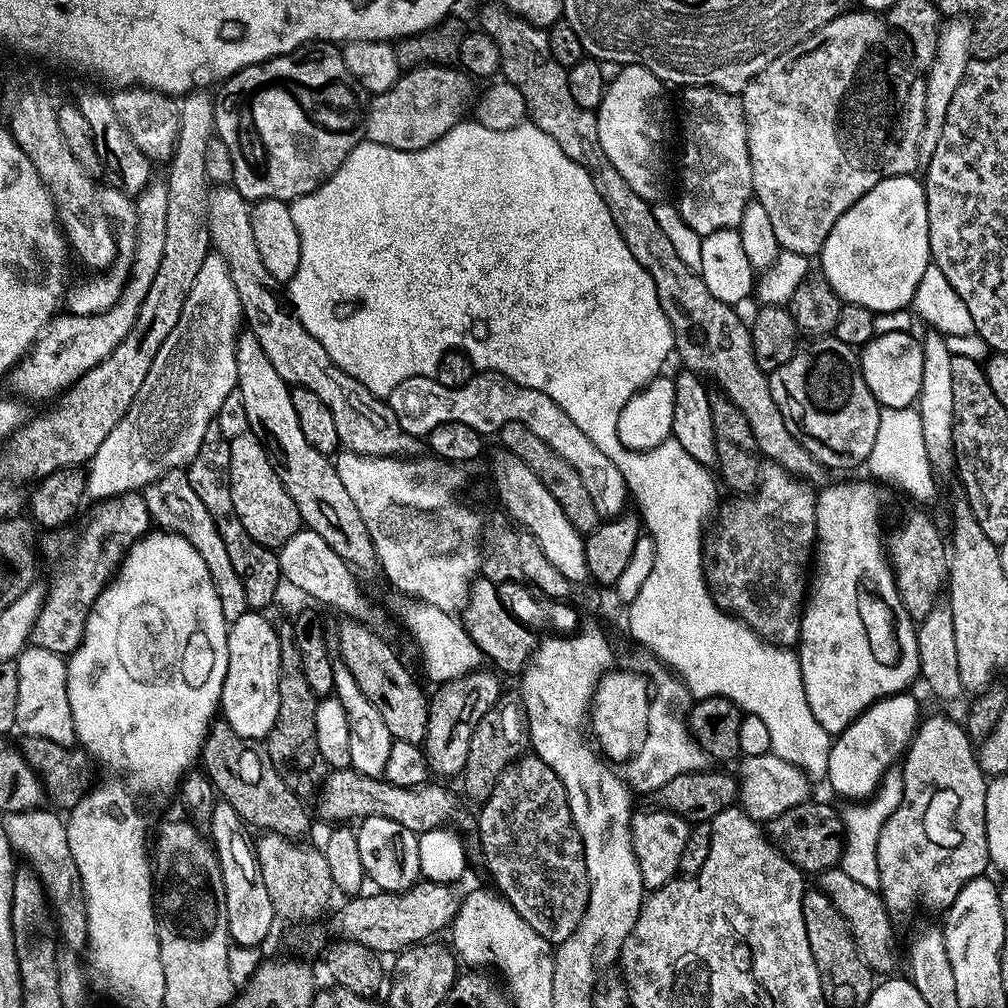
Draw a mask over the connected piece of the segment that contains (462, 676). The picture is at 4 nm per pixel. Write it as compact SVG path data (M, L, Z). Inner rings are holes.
M464 670L443 681L428 702L428 728L424 731L422 747L429 769L440 776L459 777L470 754L472 726L484 709L490 707L502 695L501 677L495 671L472 672Z

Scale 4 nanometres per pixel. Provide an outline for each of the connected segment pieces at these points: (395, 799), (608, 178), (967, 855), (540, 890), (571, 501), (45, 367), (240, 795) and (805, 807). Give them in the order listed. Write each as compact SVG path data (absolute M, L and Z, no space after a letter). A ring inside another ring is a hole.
M351 766L329 771L319 789L319 796L320 812L331 822L352 822L352 819L355 821L365 816L381 816L390 818L417 834L441 827L442 822L452 822L448 820L454 819L460 808L455 794L447 792L435 782L403 788L389 784L383 778L363 775Z
M500 2L488 4L481 10L478 28L479 31L490 34L490 38L494 38L494 42L498 42L500 72L507 83L518 86L518 91L521 92L528 107L527 119L531 123L537 124L546 134L550 134L550 138L554 138L554 142L558 142L558 146L562 146L562 150L571 160L588 169L590 178L594 182L594 190L598 190L598 194L602 194L602 202L606 202L606 206L614 218L614 226L618 226L618 234L622 234L626 246L630 246L630 254L634 254L634 258L652 275L652 280L656 283L660 308L666 314L668 325L672 328L674 352L675 355L678 354L684 359L683 367L697 374L703 374L705 377L707 377L706 375L713 376L720 383L721 390L724 391L721 393L740 409L746 422L752 428L755 447L761 453L764 451L766 455L772 456L768 458L773 461L783 461L785 459L783 456L791 454L794 441L786 430L778 406L772 400L768 376L760 369L752 353L752 334L749 325L745 321L744 324L740 321L736 310L725 306L721 300L715 300L710 294L710 290L706 290L704 280L700 275L693 269L691 272L684 265L684 260L680 257L675 242L664 233L663 226L656 221L656 216L652 213L653 205L637 194L630 186L630 182L626 182L626 178L622 178L622 174L618 174L618 170L610 162L610 158L606 158L606 150L602 150L602 142L598 142L598 122L595 111L591 108L578 106L578 102L574 102L574 97L570 95L568 69L563 68L556 61L554 54L550 54L547 31L535 28L533 24L526 22L520 16L515 16Z
M932 716L929 720L924 718L919 721L915 735L902 756L902 771L904 774L902 802L898 802L898 810L894 810L890 818L886 818L886 826L882 826L882 834L878 834L878 878L880 879L878 891L884 899L884 905L893 914L910 911L915 906L916 900L921 900L926 907L933 908L937 914L940 914L952 905L954 898L958 898L958 890L962 890L966 882L985 875L989 871L990 865L986 850L986 786L988 780L980 768L980 763L976 761L974 743L968 737L965 725L960 722L955 724L948 716Z
M526 754L513 760L504 768L502 774L499 775L498 782L495 783L493 793L490 794L490 798L487 799L487 802L481 805L479 812L479 816L478 814L476 816L476 835L478 834L480 840L480 846L488 872L496 884L494 885L495 889L513 906L514 910L518 912L524 922L526 922L534 932L538 933L539 936L542 936L542 938L552 943L554 946L564 943L574 934L574 930L578 928L578 924L580 924L580 920L582 920L582 916L584 916L586 904L588 904L589 882L585 866L585 857L583 855L583 844L577 830L574 828L566 792L560 778L556 776L554 770L552 770L546 762L541 760L538 756L535 754Z
M511 420L506 426L502 426L498 439L504 443L501 445L506 446L507 451L513 452L522 462L526 462L526 466L530 466L530 470L534 470L534 474L538 474L542 486L546 486L546 490L550 490L550 494L554 494L554 502L558 502L558 506L562 506L562 514L566 514L566 518L570 518L570 522L580 533L587 534L596 529L596 525L601 523L602 517L594 510L594 501L590 498L590 493L586 491L586 485L583 484L578 470L574 470L574 466L570 466L570 462L563 460L550 445L542 442L542 438L538 438L538 434L534 434L527 426L519 424L517 420Z
M141 207L137 214L135 248L130 263L132 272L127 273L121 296L112 308L92 316L57 315L27 355L10 372L12 388L18 395L25 396L28 400L44 400L55 392L63 393L84 373L89 372L94 365L101 364L110 355L114 346L118 346L118 342L122 342L122 338L126 338L126 334L134 326L136 309L139 308L142 298L146 298L146 290L150 290L154 274L158 274L165 242L166 207Z
M225 720L213 721L202 747L201 764L219 797L233 806L245 825L254 825L262 832L274 832L289 839L299 839L309 826L310 818L304 802L274 770L267 747L259 739L242 737ZM292 820L292 824L290 821Z
M815 798L806 799L798 806L790 806L790 810L767 821L766 835L772 845L805 874L819 874L837 867L844 852L843 815Z

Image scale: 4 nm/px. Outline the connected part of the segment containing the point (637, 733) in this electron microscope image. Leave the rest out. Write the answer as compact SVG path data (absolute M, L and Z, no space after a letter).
M611 670L604 673L591 699L590 732L596 735L599 751L612 762L628 762L635 755L638 745L646 740L650 684L639 671L633 671Z

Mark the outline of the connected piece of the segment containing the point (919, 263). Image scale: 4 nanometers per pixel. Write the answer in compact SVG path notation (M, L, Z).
M912 174L891 176L862 194L862 198L858 198L858 202L854 202L838 222L834 222L818 253L823 279L841 301L861 304L874 314L907 309L916 299L916 287L918 282L922 282L922 274L926 274L931 259L928 203L923 183Z

